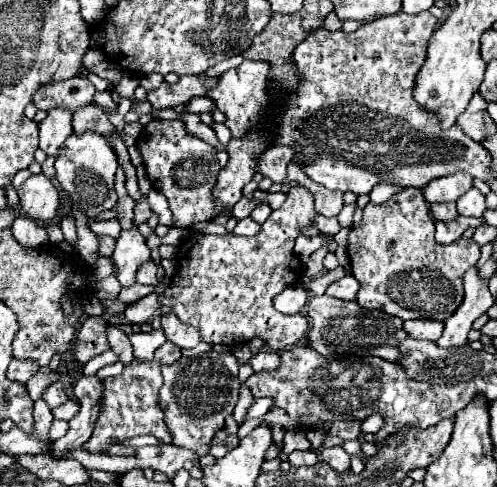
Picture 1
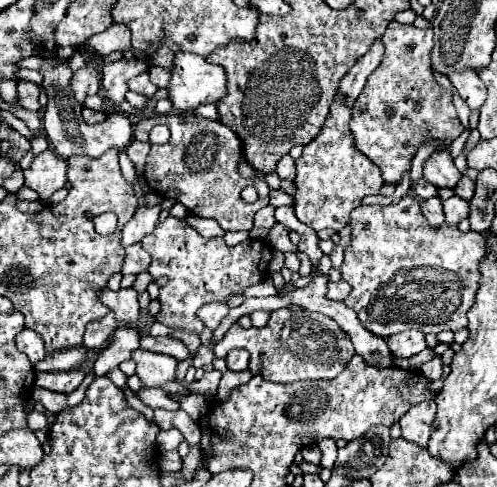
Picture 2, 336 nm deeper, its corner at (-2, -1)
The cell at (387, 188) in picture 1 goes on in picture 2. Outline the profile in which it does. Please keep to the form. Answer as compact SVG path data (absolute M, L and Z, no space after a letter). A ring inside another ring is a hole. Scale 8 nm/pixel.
M434 151L424 163L424 179L438 189L454 189L456 183L462 179L462 173L456 169L448 151Z

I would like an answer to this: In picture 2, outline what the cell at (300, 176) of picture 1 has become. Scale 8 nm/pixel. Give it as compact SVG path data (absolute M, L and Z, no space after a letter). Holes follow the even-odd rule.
M338 93L320 135L308 145L304 145L302 155L296 159L294 211L302 223L316 231L326 227L340 231L350 221L350 211L360 205L362 197L378 195L378 189L384 185L380 169L374 167L366 155L354 149L348 121L350 107L344 105L344 97Z

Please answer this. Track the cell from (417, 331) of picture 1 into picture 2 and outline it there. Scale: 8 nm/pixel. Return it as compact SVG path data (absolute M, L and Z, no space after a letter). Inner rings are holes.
M402 331L398 335L392 335L392 337L388 337L388 345L390 345L390 351L402 359L412 357L428 347L426 335L420 331Z

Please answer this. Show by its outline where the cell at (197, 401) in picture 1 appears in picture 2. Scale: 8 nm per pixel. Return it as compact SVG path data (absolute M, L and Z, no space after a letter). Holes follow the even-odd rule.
M136 349L132 353L132 359L136 361L136 375L140 377L140 381L150 387L150 389L160 389L166 383L178 383L186 393L176 393L172 395L174 399L180 397L188 397L194 393L190 383L180 383L176 379L176 367L178 367L178 359L174 357L166 357L160 353L146 353L142 349Z

